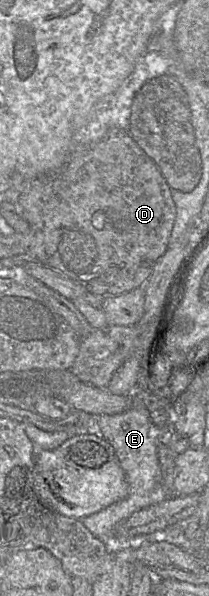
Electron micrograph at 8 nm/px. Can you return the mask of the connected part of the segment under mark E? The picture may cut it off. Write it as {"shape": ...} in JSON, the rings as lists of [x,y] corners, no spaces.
{"shape":[[[135,392],[129,395],[131,405],[126,411],[98,415],[99,433],[113,447],[128,485],[128,494],[124,499],[81,519],[86,528],[101,541],[116,537],[115,527],[119,522],[128,519],[135,512],[165,499],[165,489],[162,490],[161,487],[162,474],[158,459],[160,430],[152,422],[150,413],[139,395]]]}

